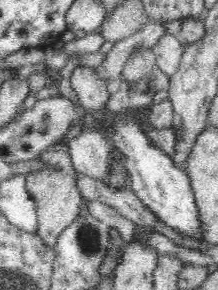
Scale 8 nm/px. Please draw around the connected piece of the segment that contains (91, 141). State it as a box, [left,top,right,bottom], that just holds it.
[57,129,109,179]

